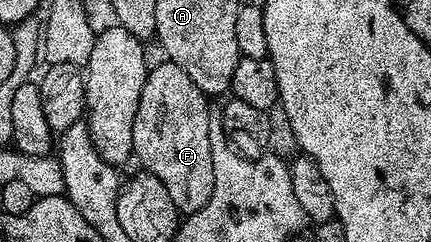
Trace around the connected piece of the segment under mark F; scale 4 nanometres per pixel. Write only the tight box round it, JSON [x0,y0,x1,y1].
[133,62,215,213]

